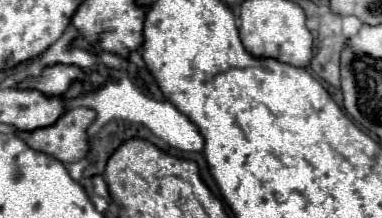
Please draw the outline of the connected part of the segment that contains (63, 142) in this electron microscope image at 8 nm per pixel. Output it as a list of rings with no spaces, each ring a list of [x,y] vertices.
[[[71,107],[51,127],[37,129],[33,133],[17,133],[31,149],[49,153],[61,163],[77,163],[89,153],[87,129],[93,123],[93,109]]]

